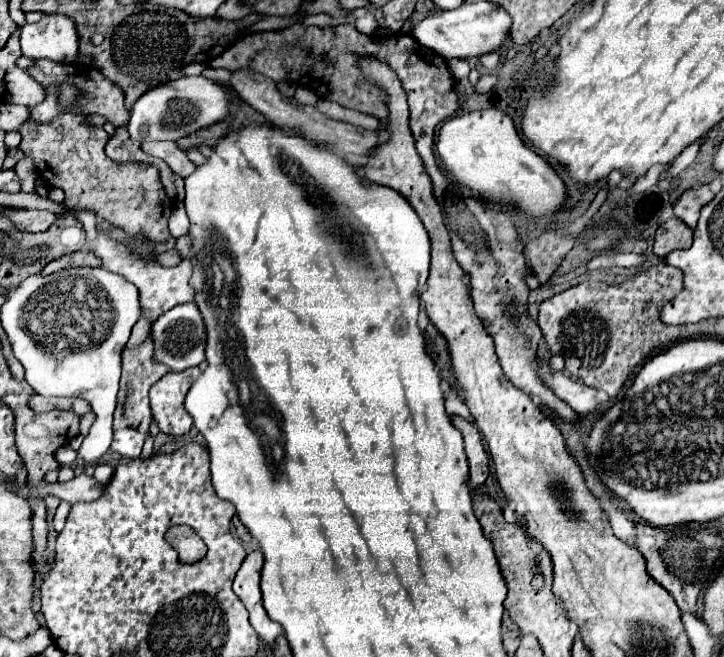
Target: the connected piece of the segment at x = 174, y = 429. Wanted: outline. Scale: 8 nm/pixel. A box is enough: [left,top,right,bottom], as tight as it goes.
[151,370,195,436]

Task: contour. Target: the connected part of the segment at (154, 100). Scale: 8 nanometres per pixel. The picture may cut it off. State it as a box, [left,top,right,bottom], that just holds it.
[129,76,237,142]

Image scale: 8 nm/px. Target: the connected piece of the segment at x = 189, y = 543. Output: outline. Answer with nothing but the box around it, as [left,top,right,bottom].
[165,524,205,564]

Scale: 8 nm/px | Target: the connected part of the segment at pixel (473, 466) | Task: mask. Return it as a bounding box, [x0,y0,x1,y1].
[451,418,489,490]

